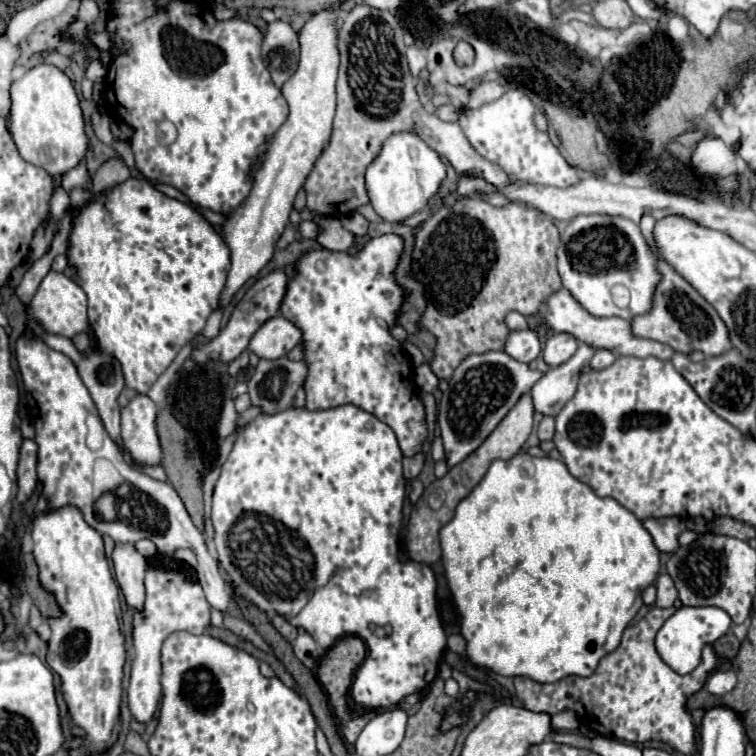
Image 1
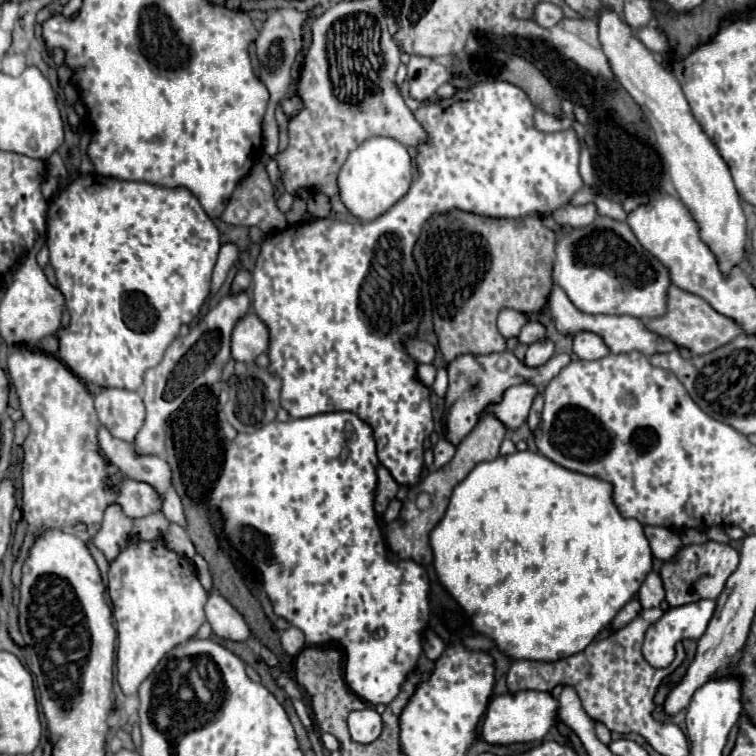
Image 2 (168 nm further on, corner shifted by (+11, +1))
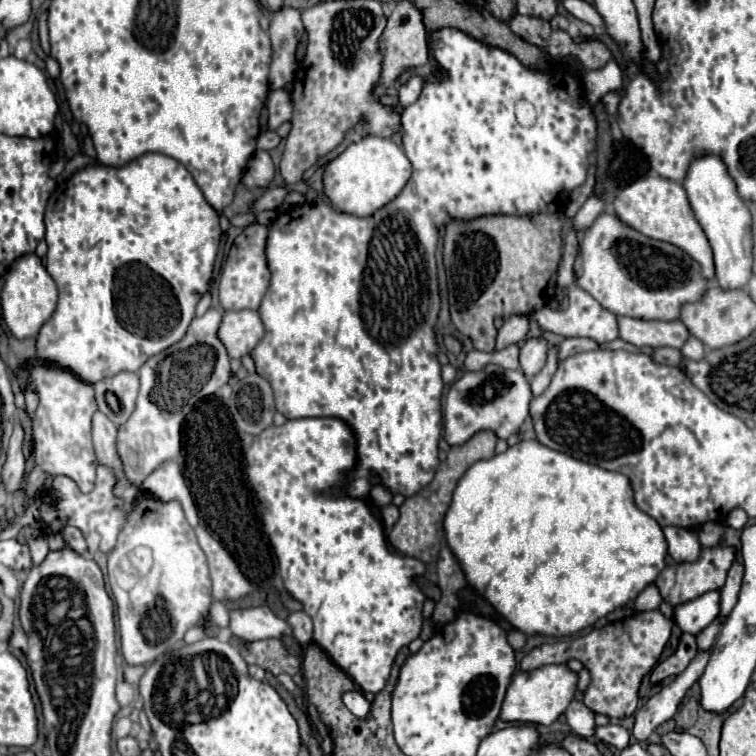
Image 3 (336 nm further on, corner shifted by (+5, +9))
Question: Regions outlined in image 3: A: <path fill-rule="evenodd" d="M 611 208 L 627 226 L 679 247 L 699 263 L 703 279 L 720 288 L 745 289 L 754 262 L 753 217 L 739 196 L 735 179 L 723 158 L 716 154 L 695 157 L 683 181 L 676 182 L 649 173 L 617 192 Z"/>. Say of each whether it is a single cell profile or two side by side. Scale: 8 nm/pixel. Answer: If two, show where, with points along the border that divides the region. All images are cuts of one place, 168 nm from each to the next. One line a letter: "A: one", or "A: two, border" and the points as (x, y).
A: two, border (681, 182), (680, 184), (686, 194), (687, 203), (707, 238), (712, 251), (714, 282)

